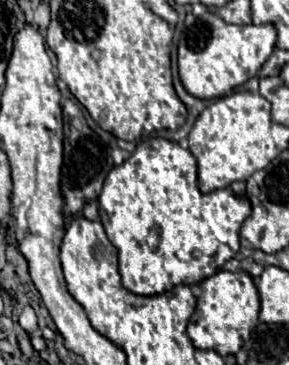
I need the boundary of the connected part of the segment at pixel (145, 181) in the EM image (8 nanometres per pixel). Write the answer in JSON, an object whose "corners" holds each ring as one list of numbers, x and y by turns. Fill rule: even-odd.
{"corners":[[149,138,119,166,113,166,99,194,99,218,105,224,111,244,117,248,119,274,123,286,141,296,163,294,179,284,199,284,215,274,239,250,239,230,251,214,247,198,237,196,231,188,201,194,195,184,195,156,177,142,165,138]]}

